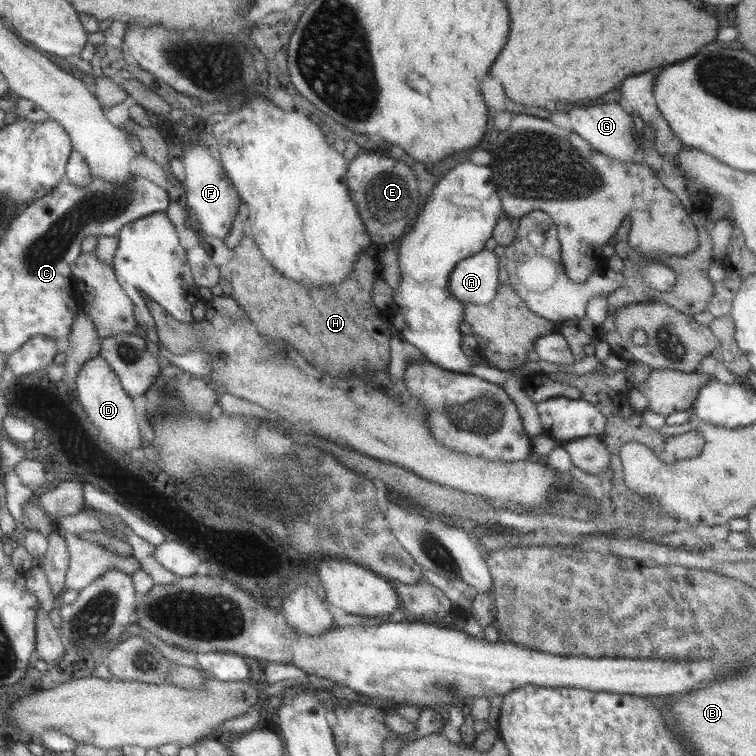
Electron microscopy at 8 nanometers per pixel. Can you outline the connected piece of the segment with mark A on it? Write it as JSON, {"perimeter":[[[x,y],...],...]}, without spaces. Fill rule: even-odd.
{"perimeter":[[[481,250],[453,268],[447,286],[461,303],[487,305],[495,297],[500,285],[497,275],[499,262],[491,250]]]}

